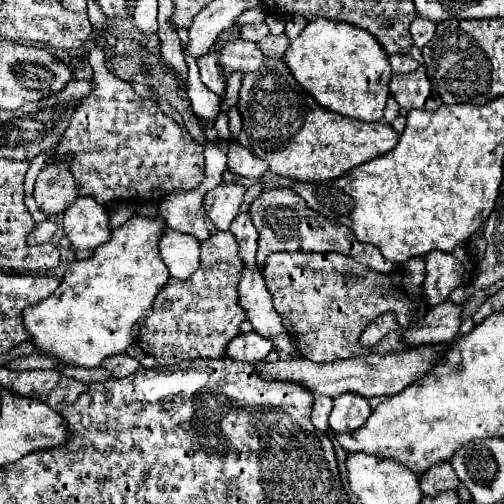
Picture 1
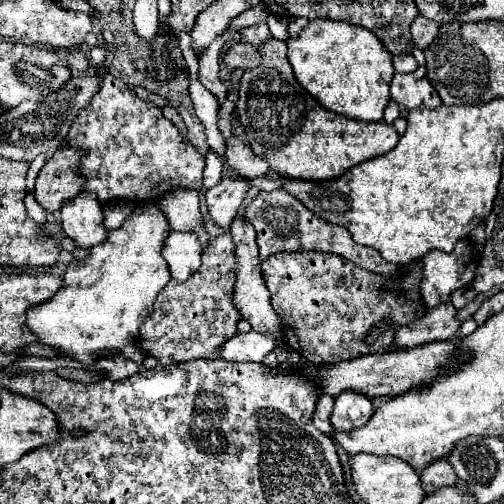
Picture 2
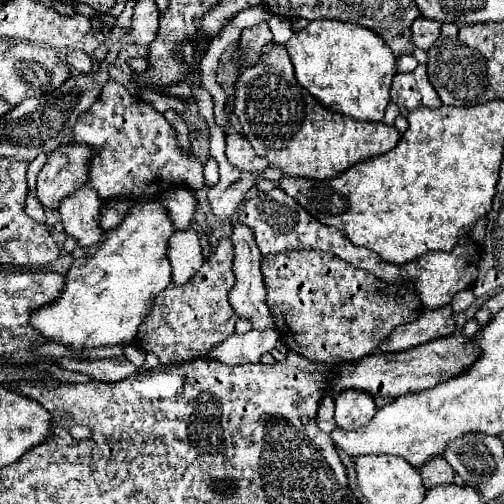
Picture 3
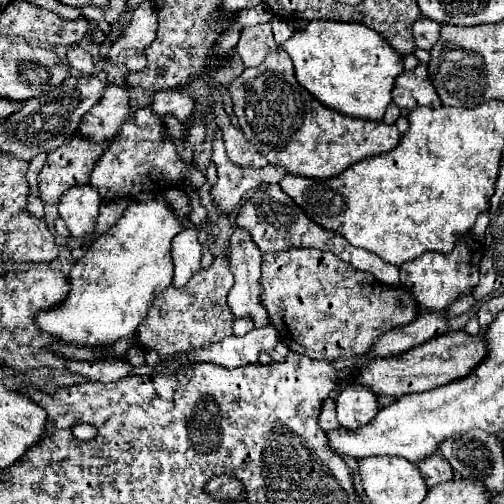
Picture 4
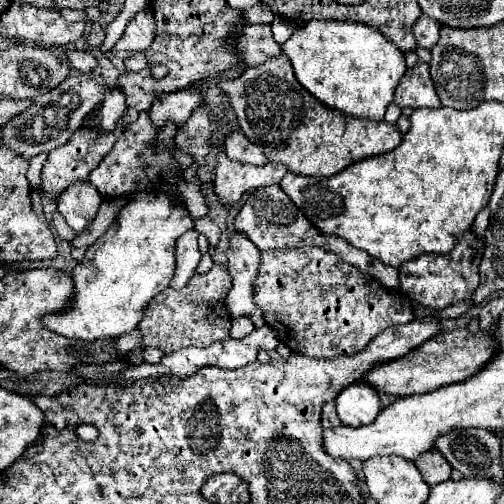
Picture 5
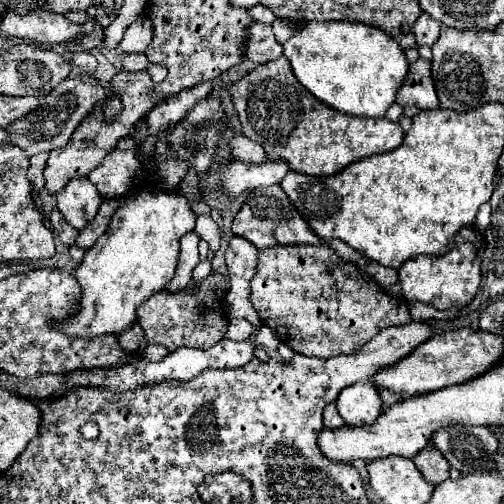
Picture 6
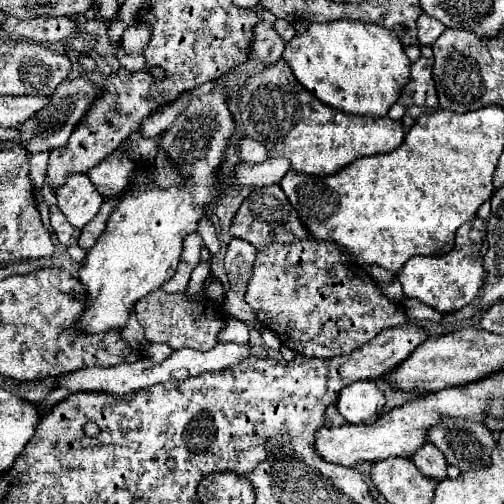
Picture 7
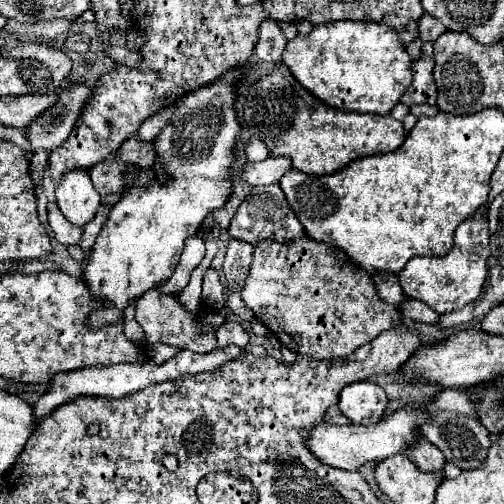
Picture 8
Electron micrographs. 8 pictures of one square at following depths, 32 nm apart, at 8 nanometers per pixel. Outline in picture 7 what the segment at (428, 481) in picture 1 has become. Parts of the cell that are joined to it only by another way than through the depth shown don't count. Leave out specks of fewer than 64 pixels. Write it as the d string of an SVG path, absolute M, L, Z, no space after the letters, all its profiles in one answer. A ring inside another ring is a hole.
M422 444L418 448L418 452L412 454L410 458L416 468L424 474L424 476L430 476L430 478L436 478L436 480L444 480L446 478L446 460L444 460L444 454L434 446L434 444Z

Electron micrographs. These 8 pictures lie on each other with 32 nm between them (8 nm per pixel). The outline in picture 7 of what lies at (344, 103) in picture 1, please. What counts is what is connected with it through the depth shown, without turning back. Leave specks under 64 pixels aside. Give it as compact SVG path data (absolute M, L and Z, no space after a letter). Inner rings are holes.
M326 22L326 24L310 24L304 34L296 34L285 45L283 59L292 68L292 74L300 78L300 84L314 92L318 100L324 104L362 116L386 116L388 110L400 98L402 88L410 82L410 60L404 52L404 46L396 38L396 34L388 28L380 28L380 24L364 24L364 22Z

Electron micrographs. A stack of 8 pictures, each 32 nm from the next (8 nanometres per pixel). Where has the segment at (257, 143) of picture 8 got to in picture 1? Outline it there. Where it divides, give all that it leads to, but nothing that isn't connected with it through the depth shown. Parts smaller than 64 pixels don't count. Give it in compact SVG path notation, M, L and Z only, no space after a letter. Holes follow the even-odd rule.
M228 140L228 170L238 176L260 178L268 170L268 164L264 164L264 160L254 156L238 140Z

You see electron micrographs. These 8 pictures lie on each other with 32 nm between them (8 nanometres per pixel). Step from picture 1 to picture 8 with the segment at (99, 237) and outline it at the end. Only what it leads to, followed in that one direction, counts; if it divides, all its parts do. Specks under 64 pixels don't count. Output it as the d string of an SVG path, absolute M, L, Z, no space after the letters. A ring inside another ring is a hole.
M74 170L64 174L56 188L56 204L72 224L88 224L100 208L100 194L94 190L88 172Z

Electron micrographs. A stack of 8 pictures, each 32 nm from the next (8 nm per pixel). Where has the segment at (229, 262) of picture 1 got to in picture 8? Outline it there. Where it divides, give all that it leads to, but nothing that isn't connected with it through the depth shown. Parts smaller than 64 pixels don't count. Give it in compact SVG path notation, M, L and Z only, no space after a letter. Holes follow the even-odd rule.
M154 288L144 292L144 296L140 296L136 300L136 322L142 326L148 344L164 342L164 344L170 344L170 346L178 346L178 348L198 352L198 354L206 354L206 352L216 348L216 334L204 322L204 316L208 312L210 312L210 308L206 304L202 304L200 310L196 314L192 314L192 312L182 308L182 304L178 302L176 296L160 294Z

